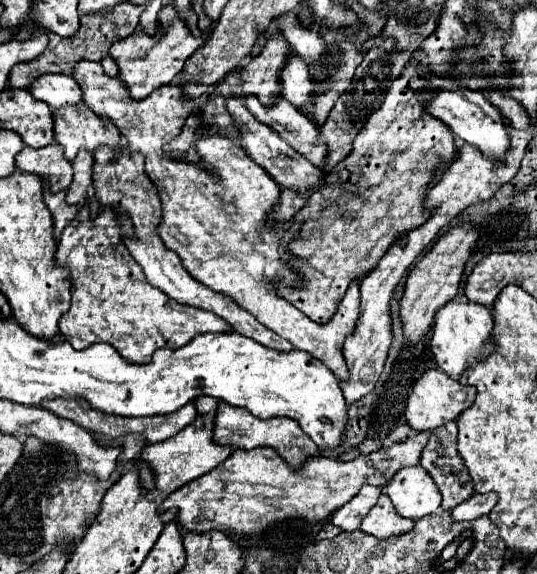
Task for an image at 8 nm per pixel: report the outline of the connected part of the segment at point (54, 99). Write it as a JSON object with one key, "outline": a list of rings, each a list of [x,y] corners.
{"outline":[[[43,74],[31,84],[31,94],[49,104],[53,110],[63,106],[83,104],[83,94],[73,76],[65,74]]]}

